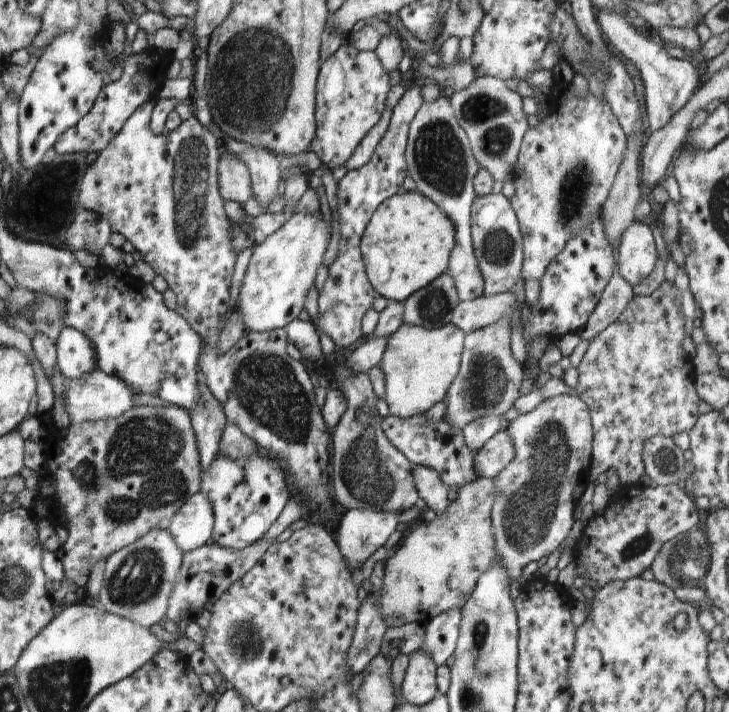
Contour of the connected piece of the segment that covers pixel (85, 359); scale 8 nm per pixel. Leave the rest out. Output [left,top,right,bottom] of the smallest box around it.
[55,327,97,379]

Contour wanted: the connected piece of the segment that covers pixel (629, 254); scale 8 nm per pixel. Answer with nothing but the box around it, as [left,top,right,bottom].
[616,220,659,286]

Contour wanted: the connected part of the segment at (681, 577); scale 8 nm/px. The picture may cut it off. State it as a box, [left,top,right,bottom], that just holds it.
[651,528,711,591]

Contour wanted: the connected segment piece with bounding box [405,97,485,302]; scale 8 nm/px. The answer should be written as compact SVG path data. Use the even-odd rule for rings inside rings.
M439 97L435 102L423 104L420 107L420 110L418 110L416 116L409 124L405 159L408 174L416 183L416 191L429 198L436 206L439 206L455 224L456 244L449 256L448 272L454 281L459 302L474 300L484 294L483 290L485 289L484 279L478 266L478 259L474 254L471 237L471 210L474 199L477 197L473 187L473 180L481 166L472 154L467 134L458 124L449 99Z

